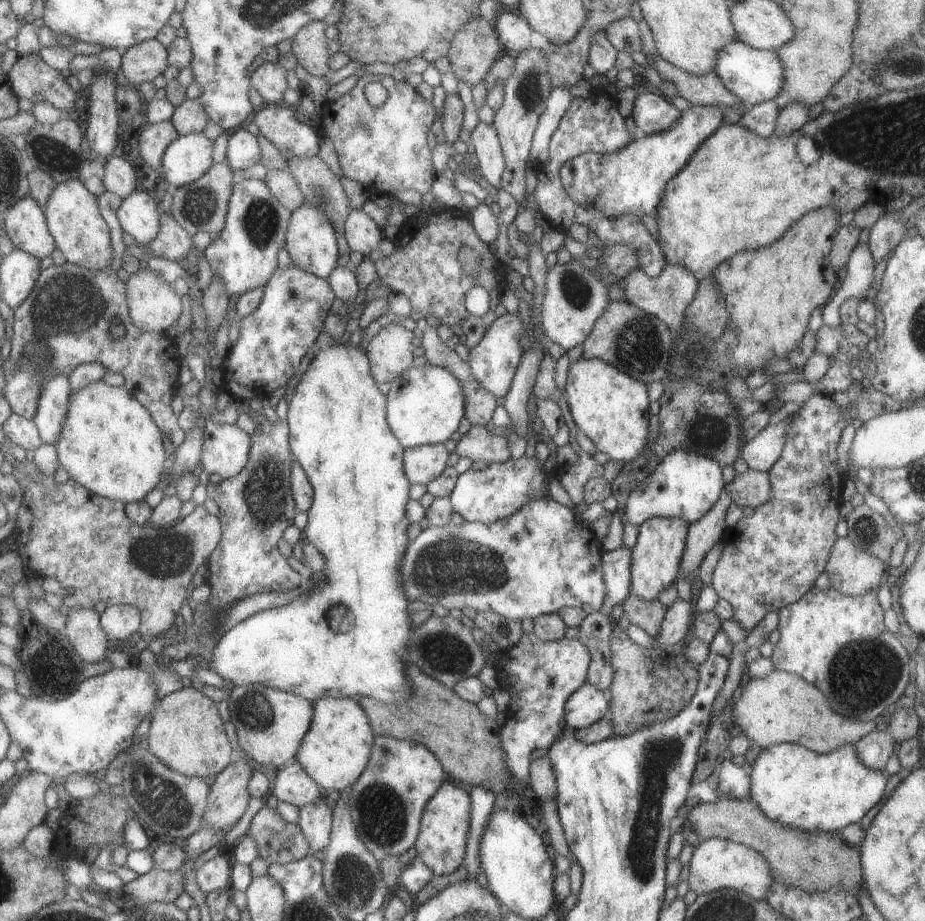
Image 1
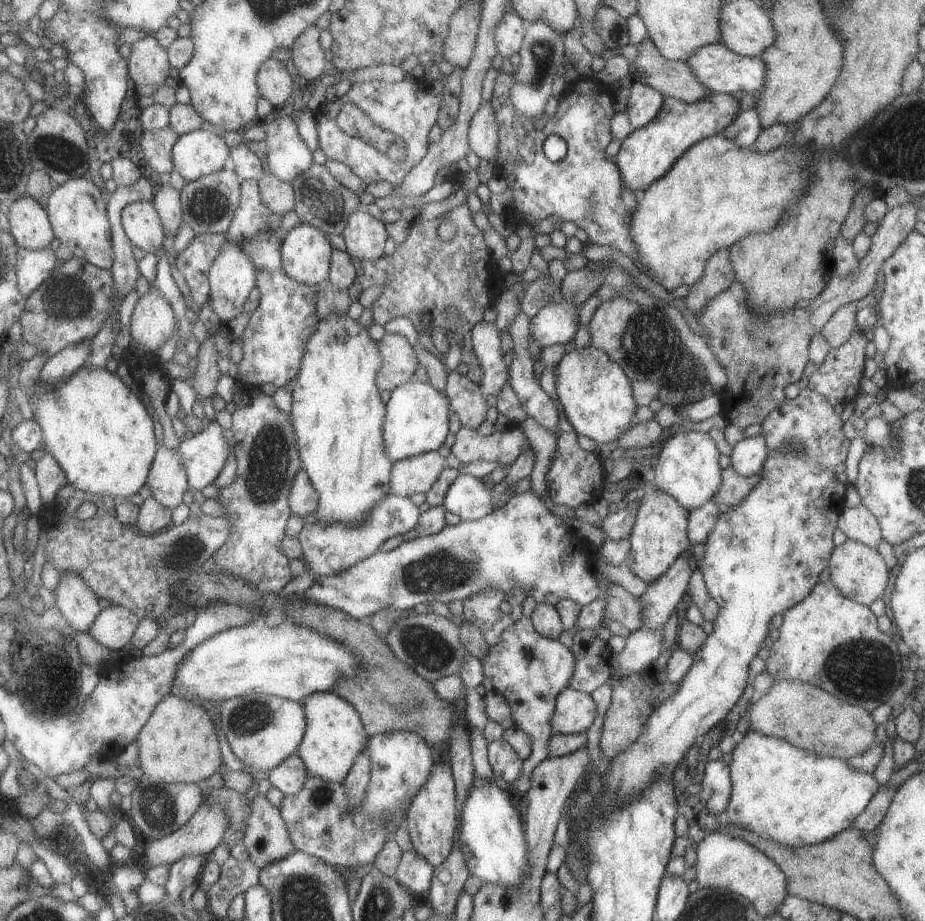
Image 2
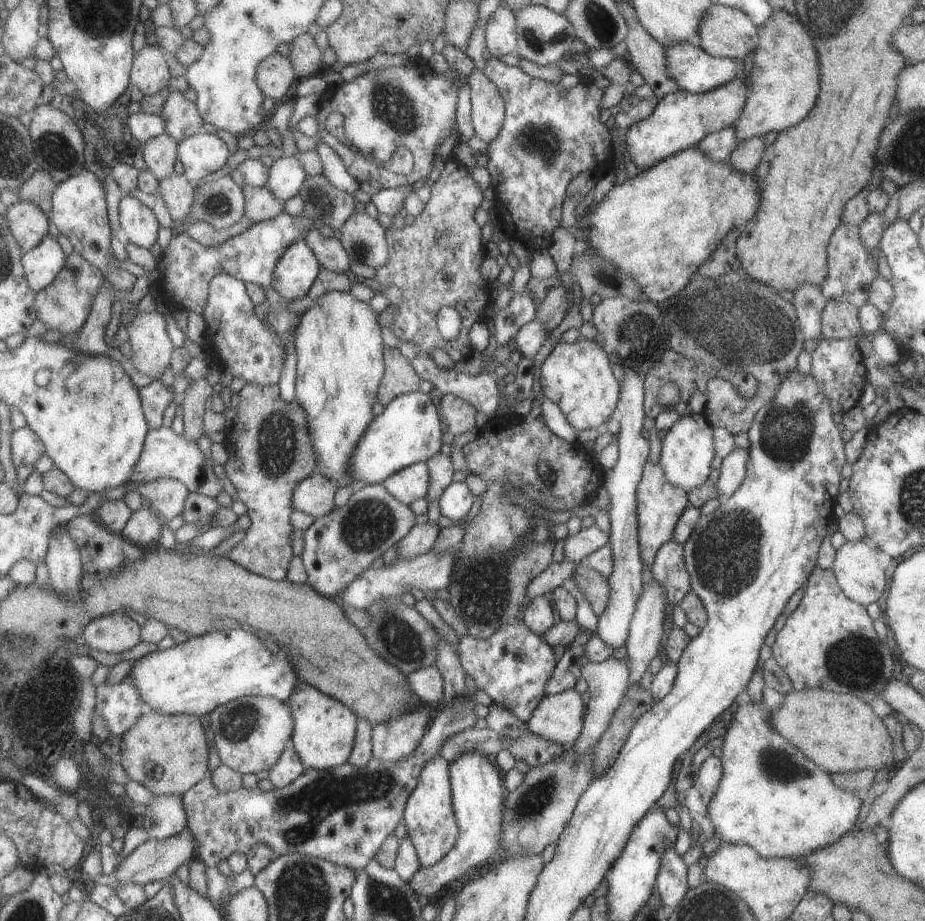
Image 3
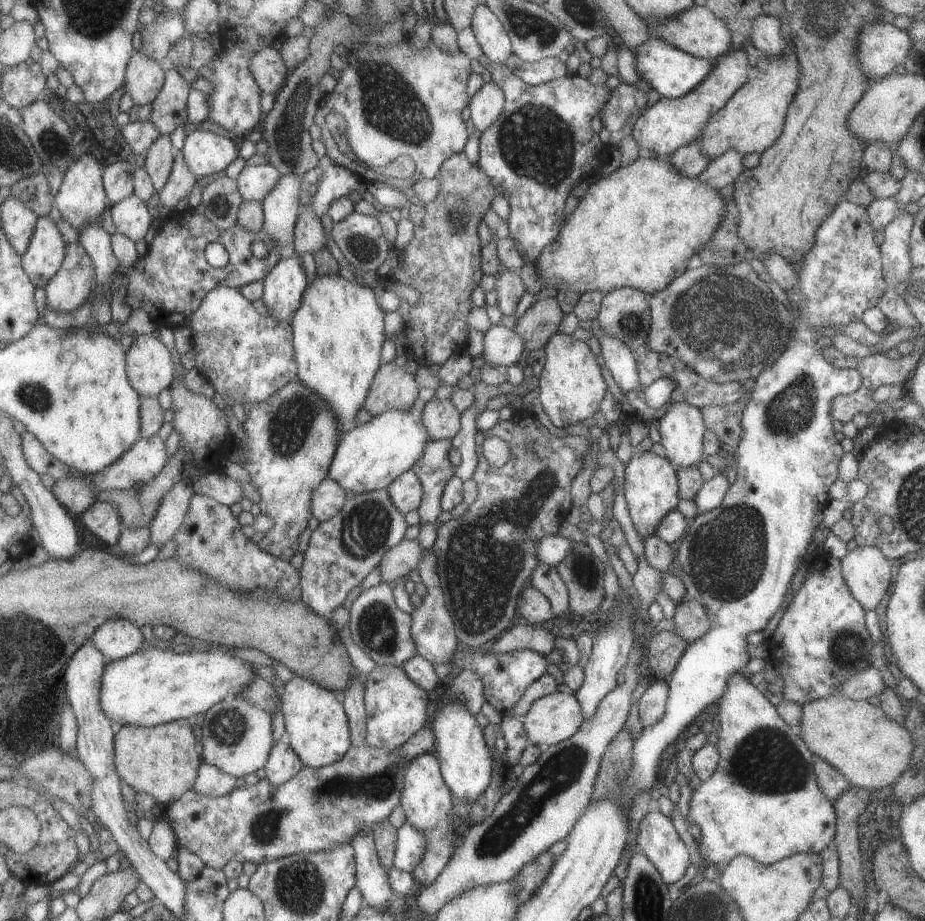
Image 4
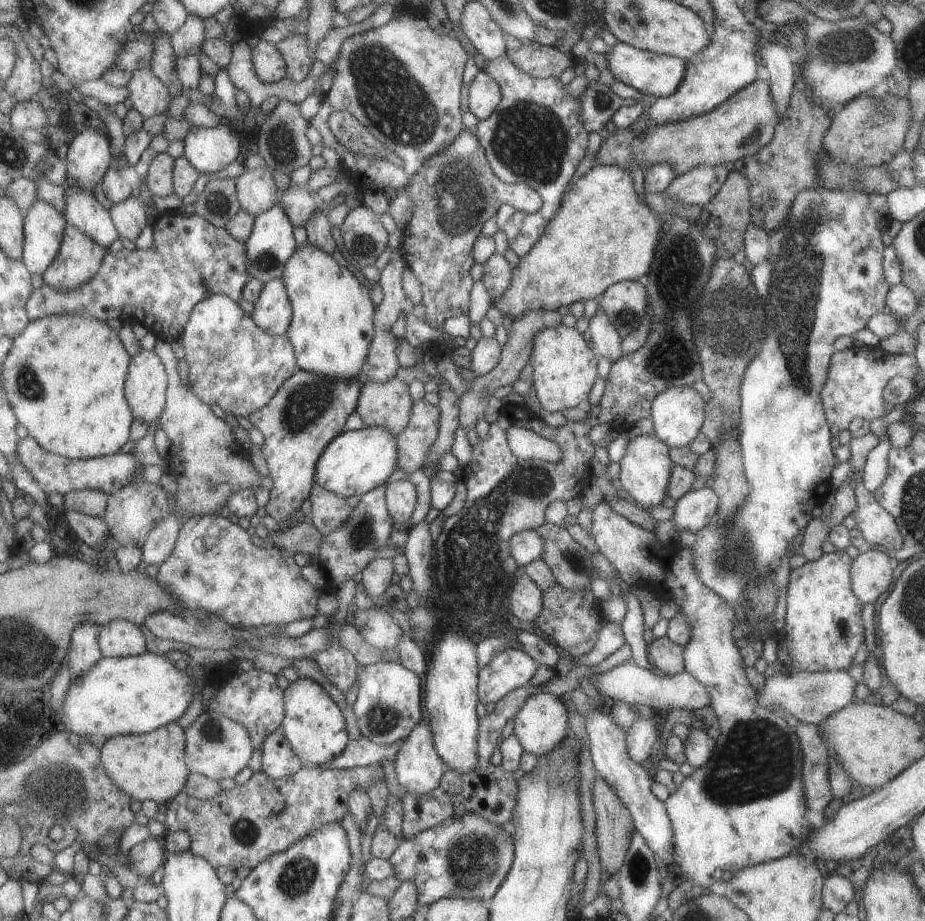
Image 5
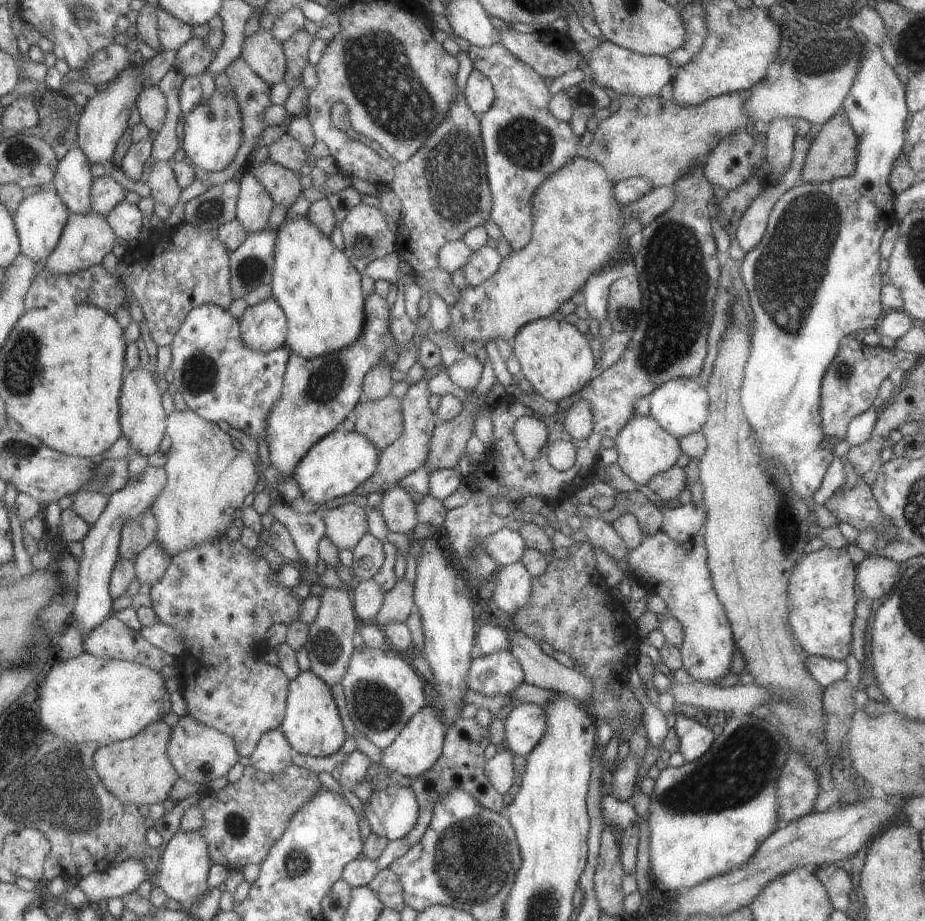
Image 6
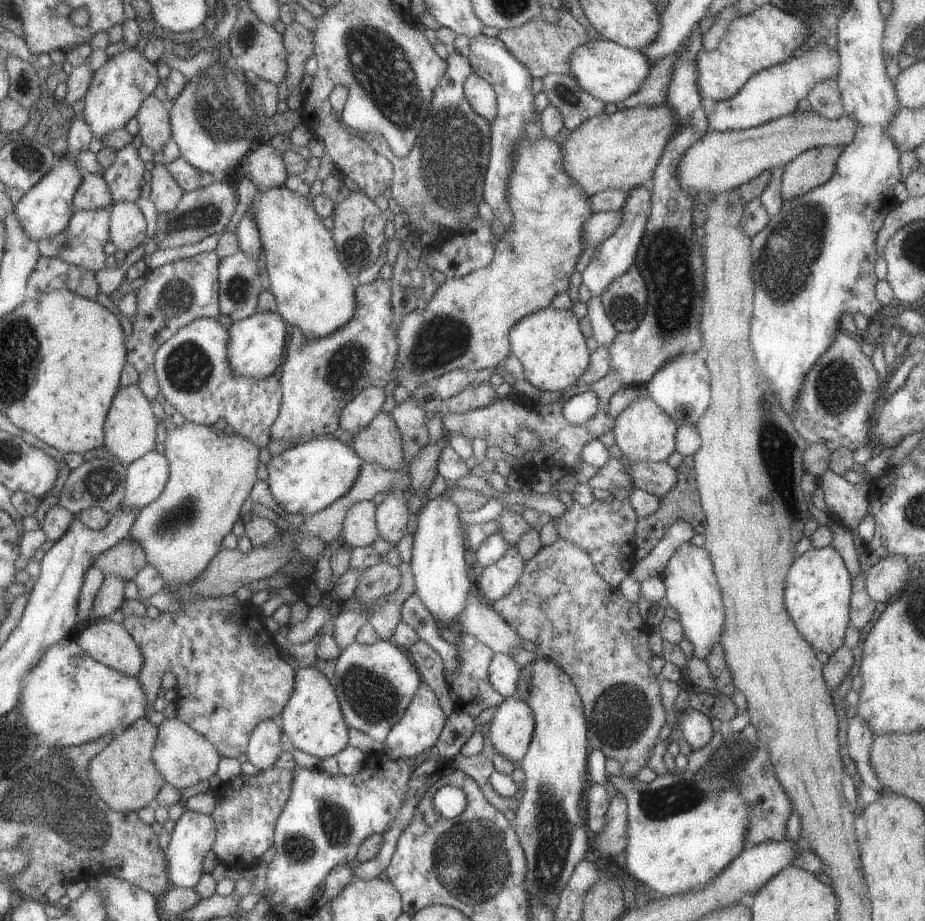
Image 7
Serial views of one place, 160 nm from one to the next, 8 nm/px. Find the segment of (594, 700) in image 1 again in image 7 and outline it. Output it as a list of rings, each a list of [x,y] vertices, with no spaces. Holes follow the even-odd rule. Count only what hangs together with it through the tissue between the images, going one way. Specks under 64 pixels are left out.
[[[517,696],[503,699],[495,707],[494,715],[488,723],[487,741],[493,745],[493,750],[510,762],[520,762],[527,752],[534,725],[533,713],[527,704]]]

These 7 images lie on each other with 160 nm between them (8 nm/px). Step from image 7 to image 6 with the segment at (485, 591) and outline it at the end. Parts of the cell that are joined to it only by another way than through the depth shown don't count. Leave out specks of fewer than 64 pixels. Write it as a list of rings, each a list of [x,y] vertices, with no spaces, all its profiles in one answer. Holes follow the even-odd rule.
[[[521,561],[502,566],[494,572],[491,584],[491,601],[494,608],[510,616],[527,602],[530,595],[531,576]]]

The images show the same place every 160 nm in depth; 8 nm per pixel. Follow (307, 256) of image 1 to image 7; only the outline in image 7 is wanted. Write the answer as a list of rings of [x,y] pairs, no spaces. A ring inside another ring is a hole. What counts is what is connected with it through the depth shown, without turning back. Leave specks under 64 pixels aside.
[[[257,310],[242,321],[235,321],[230,327],[228,359],[235,375],[253,379],[260,383],[277,376],[285,350],[285,330],[287,322],[277,312]]]

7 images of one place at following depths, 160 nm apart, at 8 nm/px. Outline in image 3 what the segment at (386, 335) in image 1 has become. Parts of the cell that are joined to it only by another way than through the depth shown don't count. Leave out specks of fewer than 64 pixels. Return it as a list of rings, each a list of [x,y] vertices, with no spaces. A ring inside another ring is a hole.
[[[384,346],[383,362],[384,373],[376,394],[376,402],[381,406],[403,393],[416,393],[419,390],[421,379],[398,349]]]

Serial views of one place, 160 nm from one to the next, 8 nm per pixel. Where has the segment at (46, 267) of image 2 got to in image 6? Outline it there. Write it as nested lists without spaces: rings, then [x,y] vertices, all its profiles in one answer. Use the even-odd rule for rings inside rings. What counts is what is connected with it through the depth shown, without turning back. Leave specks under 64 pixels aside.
[[[49,187],[25,197],[14,214],[22,242],[22,253],[37,262],[48,260],[57,248],[71,215],[70,208],[56,187]]]

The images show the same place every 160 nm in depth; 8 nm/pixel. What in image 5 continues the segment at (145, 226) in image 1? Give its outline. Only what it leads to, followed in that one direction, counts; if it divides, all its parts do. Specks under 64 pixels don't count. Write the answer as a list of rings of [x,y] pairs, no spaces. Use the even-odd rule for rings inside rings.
[[[131,197],[110,207],[111,216],[119,229],[120,236],[130,241],[137,240],[141,236],[143,228],[149,224],[145,207],[147,205],[140,197]]]

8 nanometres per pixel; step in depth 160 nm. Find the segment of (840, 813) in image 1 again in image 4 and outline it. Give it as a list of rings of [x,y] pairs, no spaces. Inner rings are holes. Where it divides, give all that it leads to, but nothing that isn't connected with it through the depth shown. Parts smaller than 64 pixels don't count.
[[[733,673],[726,682],[725,690],[719,695],[715,704],[718,706],[718,723],[717,730],[718,740],[714,747],[719,753],[717,766],[699,786],[692,790],[688,802],[686,820],[691,824],[691,830],[694,833],[694,839],[700,852],[699,860],[706,860],[707,864],[713,864],[717,870],[721,870],[729,859],[737,855],[745,855],[751,857],[755,862],[769,866],[779,859],[788,857],[789,855],[799,853],[815,853],[819,854],[825,847],[829,846],[833,840],[835,813],[832,802],[826,799],[826,796],[819,790],[816,783],[816,776],[812,771],[812,752],[807,748],[796,730],[793,730],[780,716],[777,714],[776,708],[749,682],[749,679],[743,677],[742,673]]]

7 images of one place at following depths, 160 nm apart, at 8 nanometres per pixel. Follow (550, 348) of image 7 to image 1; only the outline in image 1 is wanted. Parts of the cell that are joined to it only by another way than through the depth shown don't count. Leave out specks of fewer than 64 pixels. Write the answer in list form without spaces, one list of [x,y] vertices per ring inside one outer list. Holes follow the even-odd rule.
[[[581,356],[570,362],[563,392],[566,394],[566,402],[576,427],[591,440],[598,452],[603,452],[611,460],[622,464],[641,453],[642,446],[647,442],[647,421],[650,417],[645,384],[627,376],[600,358],[586,359]]]

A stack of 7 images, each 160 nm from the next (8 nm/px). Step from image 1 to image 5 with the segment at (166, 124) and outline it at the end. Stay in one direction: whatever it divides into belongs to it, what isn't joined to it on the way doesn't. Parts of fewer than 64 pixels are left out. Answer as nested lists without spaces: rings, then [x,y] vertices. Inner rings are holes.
[[[167,151],[155,156],[146,182],[150,192],[154,196],[169,196],[175,192],[174,164],[175,159]]]

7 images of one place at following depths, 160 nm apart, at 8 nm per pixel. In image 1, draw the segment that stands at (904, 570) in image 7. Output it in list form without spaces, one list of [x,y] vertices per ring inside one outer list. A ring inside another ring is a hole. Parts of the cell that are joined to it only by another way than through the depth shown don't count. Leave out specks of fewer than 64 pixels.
[[[847,536],[835,539],[824,570],[830,587],[848,597],[878,589],[886,571],[884,562],[857,548]]]

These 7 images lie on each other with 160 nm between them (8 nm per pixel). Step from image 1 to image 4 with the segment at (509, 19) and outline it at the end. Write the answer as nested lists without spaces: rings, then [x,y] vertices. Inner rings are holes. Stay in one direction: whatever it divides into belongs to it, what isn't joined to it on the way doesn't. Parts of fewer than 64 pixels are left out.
[[[483,3],[471,15],[470,28],[487,62],[501,63],[511,56],[512,46],[499,19]]]

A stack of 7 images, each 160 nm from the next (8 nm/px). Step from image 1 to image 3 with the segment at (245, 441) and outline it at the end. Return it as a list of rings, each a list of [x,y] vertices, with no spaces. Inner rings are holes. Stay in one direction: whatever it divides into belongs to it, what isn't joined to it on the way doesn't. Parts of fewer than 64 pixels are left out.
[[[170,427],[151,429],[142,456],[139,457],[130,481],[133,483],[150,483],[159,479],[177,479],[183,481],[191,493],[199,493],[213,498],[223,494],[223,482],[217,478],[213,470],[212,461],[205,460],[197,442],[187,440],[183,435],[177,434]]]

